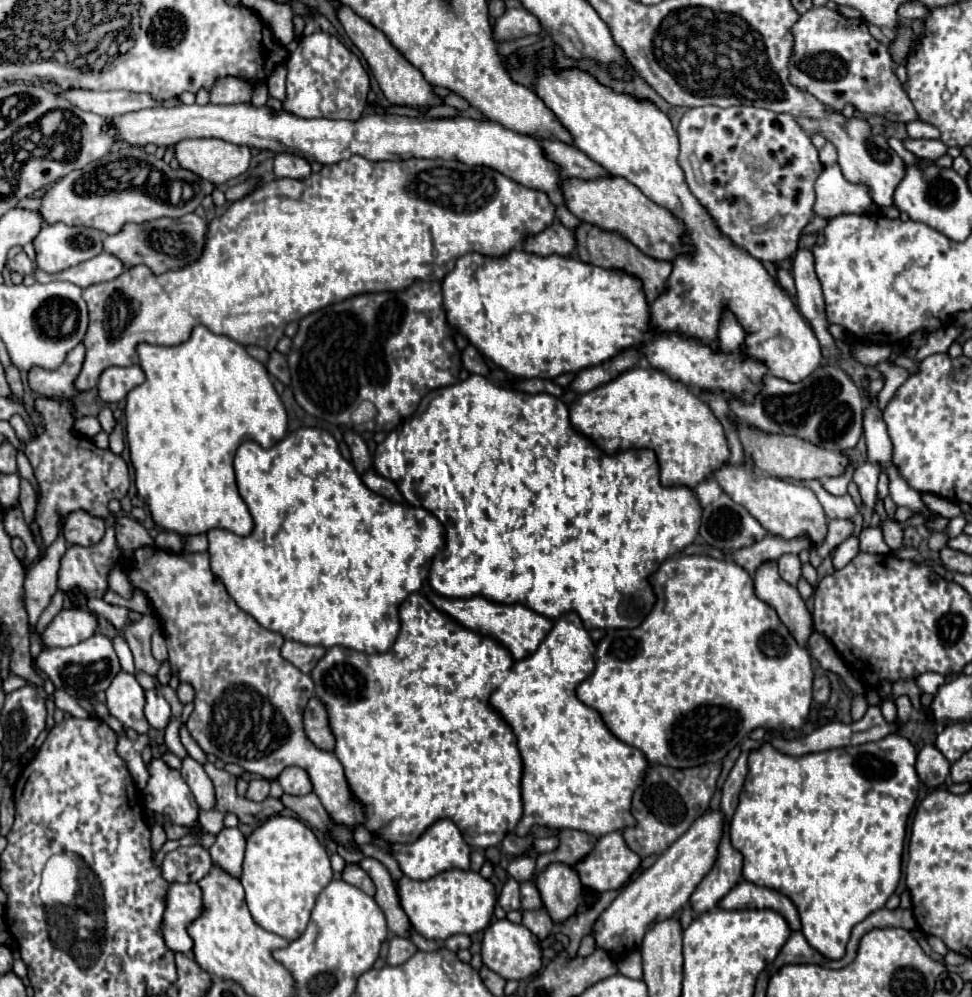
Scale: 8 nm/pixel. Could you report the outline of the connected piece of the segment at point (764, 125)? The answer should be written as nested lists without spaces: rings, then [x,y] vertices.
[[[693,107],[677,127],[679,137],[679,163],[685,171],[689,191],[715,219],[723,235],[735,245],[743,247],[757,261],[781,263],[789,259],[797,247],[803,229],[813,217],[815,181],[823,171],[819,151],[811,143],[811,135],[789,113],[775,113],[759,107]]]

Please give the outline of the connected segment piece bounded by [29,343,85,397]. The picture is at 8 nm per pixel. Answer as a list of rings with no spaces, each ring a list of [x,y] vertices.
[[[79,343],[73,351],[67,353],[65,361],[57,369],[33,367],[29,371],[29,387],[43,397],[73,397],[73,381],[81,371],[85,359],[85,347]]]

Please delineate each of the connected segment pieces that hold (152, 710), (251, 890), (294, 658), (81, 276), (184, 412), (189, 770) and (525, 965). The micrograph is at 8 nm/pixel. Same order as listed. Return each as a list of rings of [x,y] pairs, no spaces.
[[[159,689],[145,691],[145,717],[153,729],[165,729],[171,717],[171,707]]]
[[[269,817],[247,837],[241,883],[253,921],[263,929],[295,941],[307,927],[317,895],[333,879],[329,855],[315,833],[293,817]]]
[[[285,641],[283,647],[281,647],[281,657],[287,659],[289,663],[293,663],[303,673],[311,673],[313,665],[323,655],[325,655],[323,647],[311,647],[311,645],[303,645],[303,643],[297,643],[297,641]]]
[[[101,253],[89,261],[83,261],[71,269],[65,269],[61,273],[45,273],[41,269],[35,269],[33,279],[39,283],[51,283],[51,281],[69,281],[81,289],[97,283],[105,283],[121,275],[125,269],[121,261],[117,261],[109,253]]]
[[[193,327],[191,337],[175,347],[141,343],[137,345],[137,353],[139,367],[147,379],[143,385],[129,391],[125,421],[131,463],[135,467],[135,485],[139,495],[147,501],[153,519],[163,529],[183,535],[207,533],[213,527],[249,535],[253,519],[235,485],[235,449],[245,439],[253,439],[261,447],[271,447],[281,441],[287,431],[287,411],[265,365],[253,359],[241,343],[225,335],[213,335],[207,327]]]
[[[189,755],[181,763],[181,775],[191,787],[197,803],[201,809],[213,809],[213,783],[209,781],[207,773],[203,771],[203,765],[199,765]]]
[[[497,919],[493,921],[483,935],[481,943],[481,959],[483,965],[501,975],[503,979],[525,979],[541,969],[541,947],[537,937],[533,933],[517,923],[511,923],[509,919]]]

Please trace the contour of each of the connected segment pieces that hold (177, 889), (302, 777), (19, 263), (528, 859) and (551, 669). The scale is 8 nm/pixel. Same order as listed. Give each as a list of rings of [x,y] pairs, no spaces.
[[[171,883],[165,895],[161,933],[171,951],[189,953],[193,947],[185,927],[201,915],[201,889],[195,883]]]
[[[287,767],[279,775],[279,783],[281,783],[283,791],[289,795],[307,795],[313,791],[309,775],[301,767]]]
[[[19,253],[19,255],[15,255],[13,259],[9,259],[9,261],[7,261],[7,267],[9,267],[11,271],[21,273],[21,275],[31,275],[31,273],[33,273],[33,261],[31,261],[25,253]]]
[[[525,855],[525,857],[515,857],[511,859],[511,865],[507,867],[507,873],[523,883],[523,881],[529,881],[533,877],[533,869],[535,869],[535,855]]]
[[[573,611],[563,613],[553,621],[553,627],[541,641],[539,649],[531,657],[515,661],[505,681],[489,699],[491,707],[513,729],[523,759],[523,817],[515,829],[519,837],[525,837],[533,825],[553,829],[579,829],[595,837],[603,837],[605,833],[635,825],[635,821],[631,821],[629,805],[633,789],[641,783],[641,777],[647,769],[647,759],[639,749],[619,741],[605,727],[601,715],[575,697],[575,687],[593,671],[593,651],[595,643],[583,627],[581,617]]]

